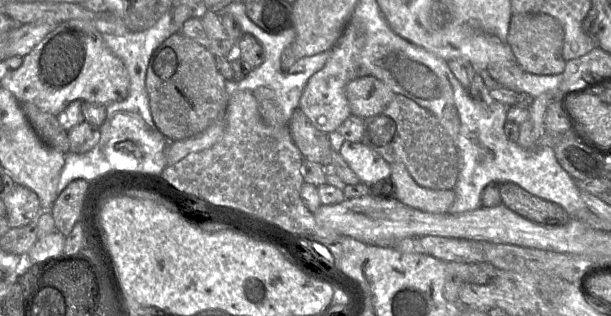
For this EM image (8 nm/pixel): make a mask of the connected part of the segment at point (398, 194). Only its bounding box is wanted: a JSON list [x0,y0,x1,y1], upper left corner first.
[390,162,456,213]

